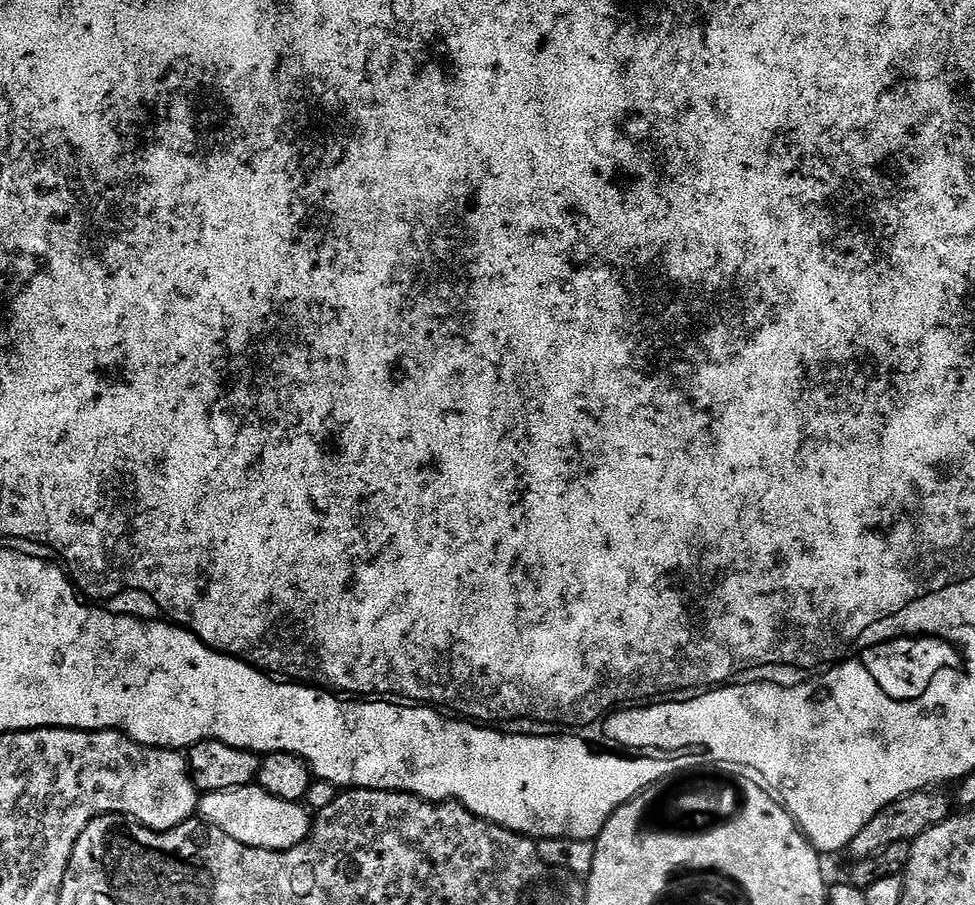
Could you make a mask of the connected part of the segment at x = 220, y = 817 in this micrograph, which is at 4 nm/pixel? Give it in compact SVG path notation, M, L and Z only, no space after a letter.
M258 786L206 792L198 800L198 816L206 824L218 826L230 838L246 846L281 852L298 846L312 830L313 817L303 803L274 798Z

